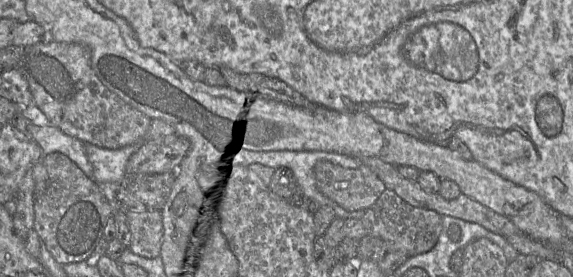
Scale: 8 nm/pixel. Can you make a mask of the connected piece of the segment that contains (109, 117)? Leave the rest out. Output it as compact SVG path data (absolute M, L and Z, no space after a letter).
M43 40L23 48L16 69L27 80L33 103L65 134L101 148L119 149L140 143L151 119L109 90L91 66L91 51L80 43Z

